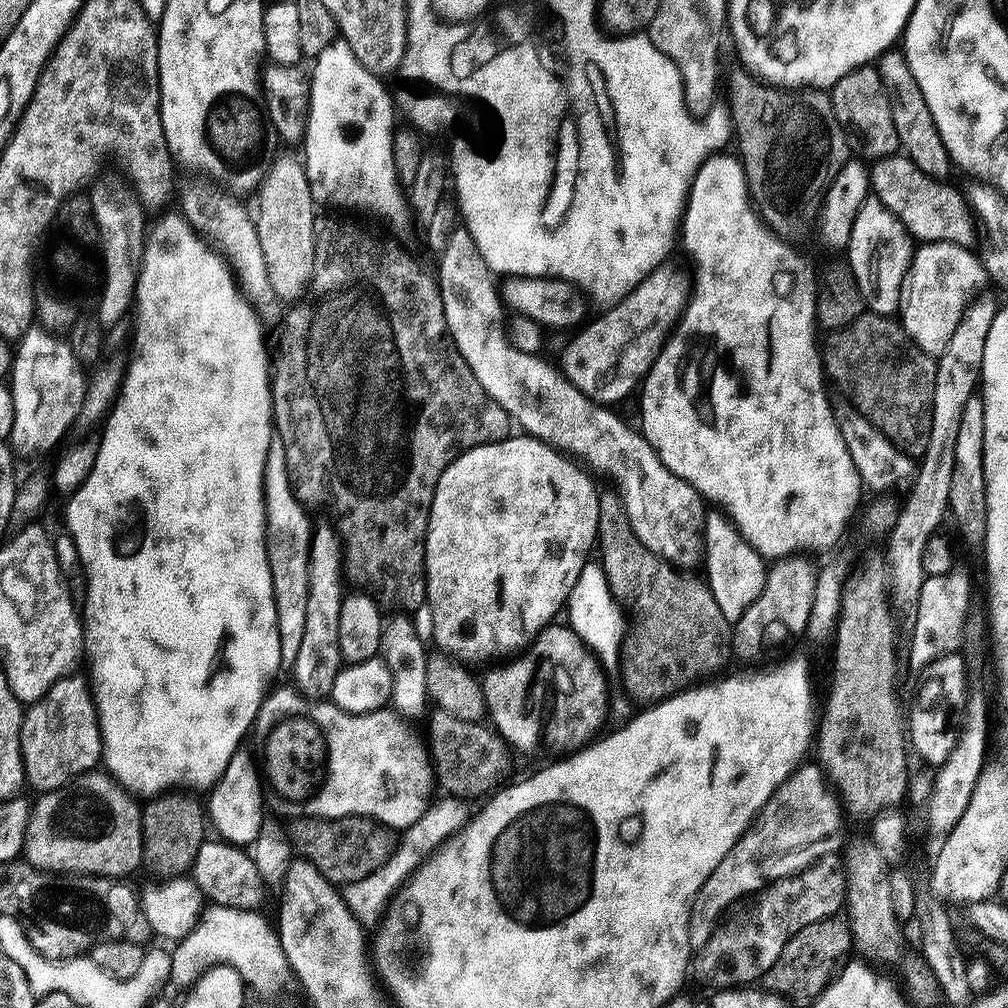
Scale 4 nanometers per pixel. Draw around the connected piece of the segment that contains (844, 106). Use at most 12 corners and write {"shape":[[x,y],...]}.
{"shape":[[879,67],[830,89],[840,126],[875,162],[901,151]]}

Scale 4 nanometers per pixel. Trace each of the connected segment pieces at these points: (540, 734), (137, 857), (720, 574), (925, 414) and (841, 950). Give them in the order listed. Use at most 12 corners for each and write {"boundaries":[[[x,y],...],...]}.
{"boundaries":[[[549,624],[482,676],[513,749],[571,753],[608,716],[597,653]],[[104,770],[110,828],[100,842],[66,842],[35,797],[22,856],[43,872],[128,878],[142,864],[142,808]],[[723,512],[704,518],[706,585],[734,622],[766,560]],[[865,310],[822,344],[827,375],[901,450],[932,429],[936,360]],[[827,916],[782,946],[765,989],[815,998],[853,955],[852,928]]]}

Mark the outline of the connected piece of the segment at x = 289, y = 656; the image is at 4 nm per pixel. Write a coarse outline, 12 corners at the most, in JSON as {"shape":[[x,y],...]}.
{"shape":[[283,459],[263,468],[280,663],[306,626],[313,525]]}

